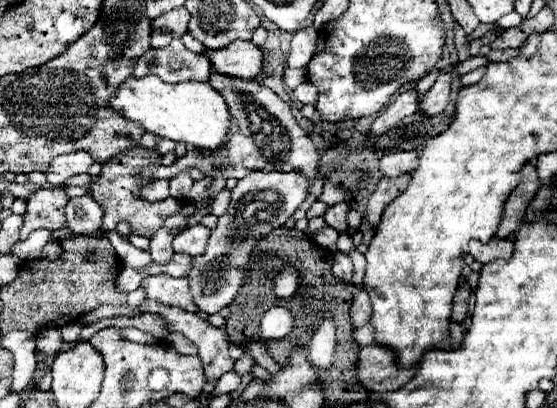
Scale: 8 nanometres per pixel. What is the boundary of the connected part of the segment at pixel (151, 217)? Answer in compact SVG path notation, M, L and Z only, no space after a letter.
M106 162L102 166L102 172L98 174L96 182L92 184L92 198L102 204L104 216L102 216L102 228L106 228L106 232L116 230L116 226L120 222L128 222L132 232L138 236L154 236L154 232L158 232L158 228L162 228L162 224L166 222L168 216L174 216L174 212L180 212L184 208L184 202L178 198L168 196L166 200L160 202L148 202L142 198L142 188L152 184L154 180L150 178L150 174L140 174L138 170L134 170L128 164L122 162Z

